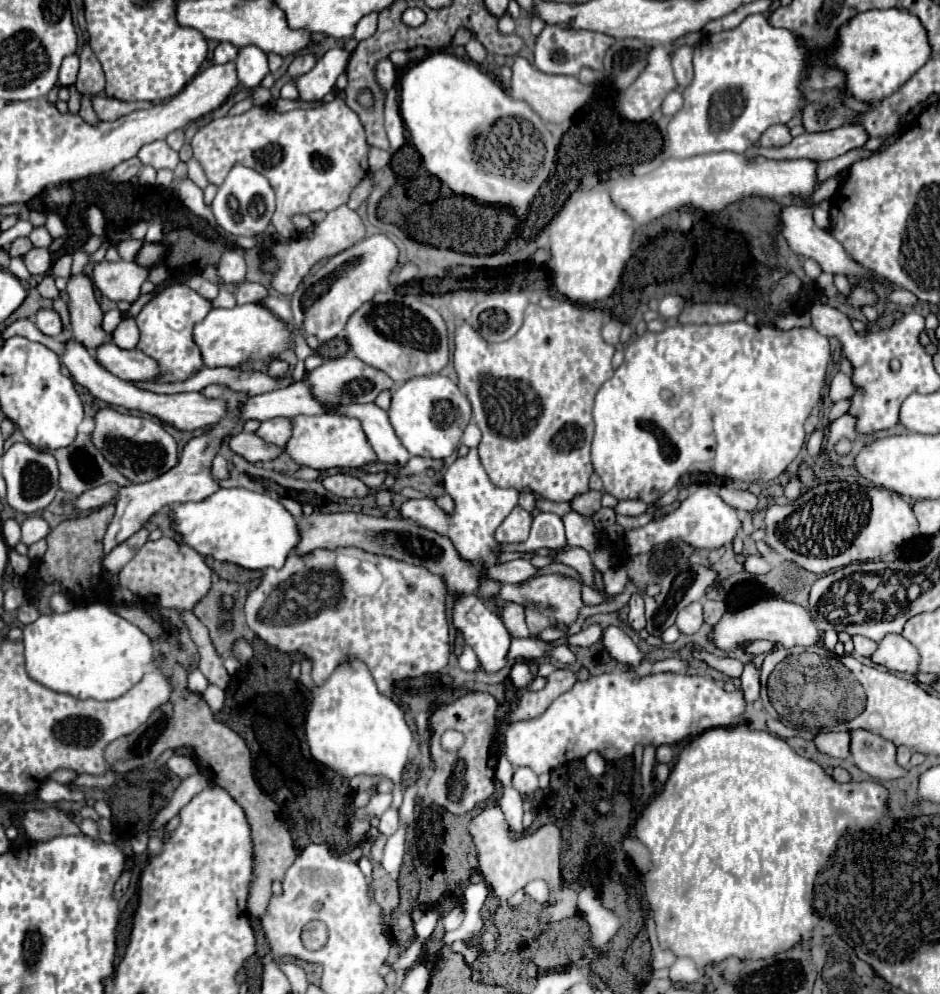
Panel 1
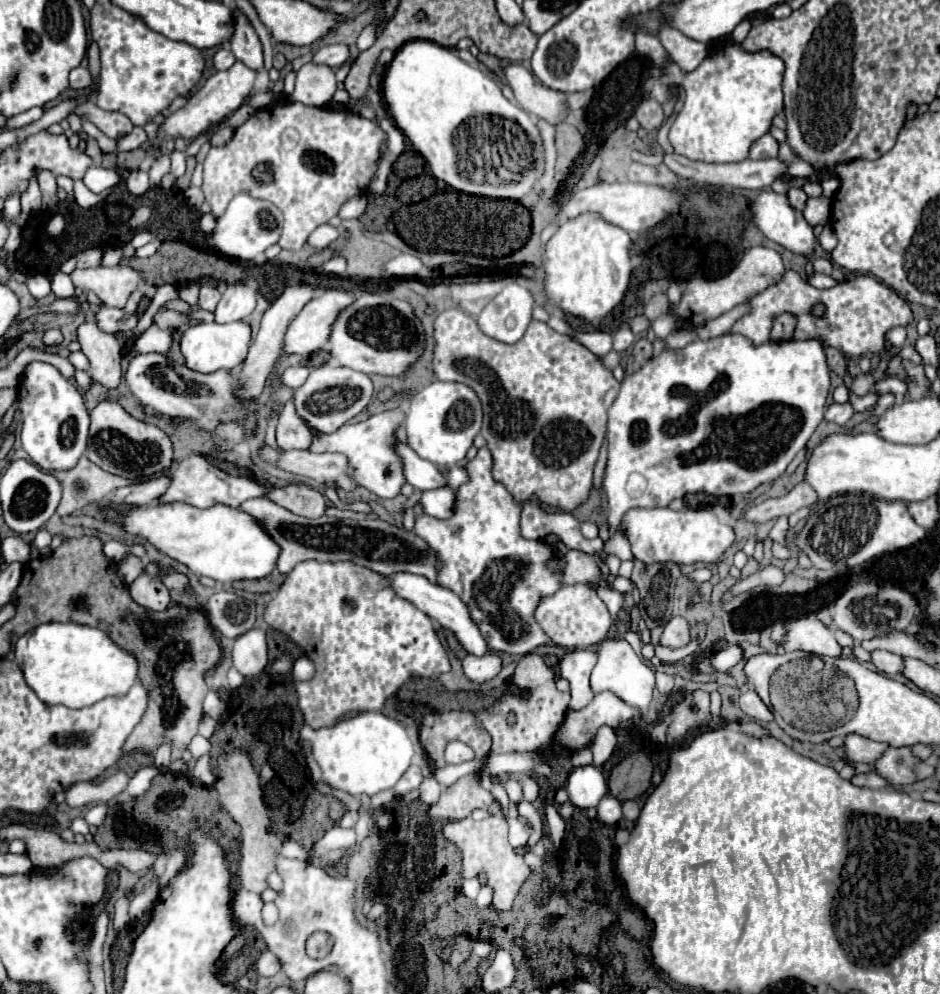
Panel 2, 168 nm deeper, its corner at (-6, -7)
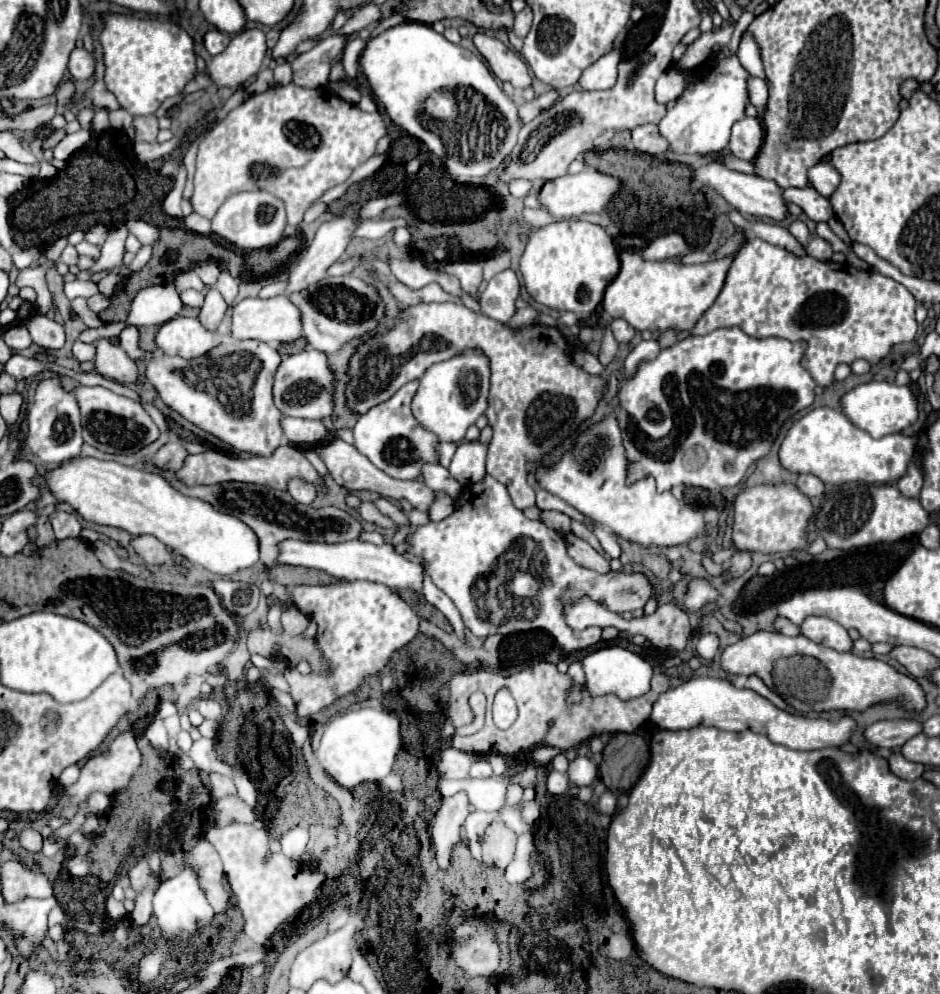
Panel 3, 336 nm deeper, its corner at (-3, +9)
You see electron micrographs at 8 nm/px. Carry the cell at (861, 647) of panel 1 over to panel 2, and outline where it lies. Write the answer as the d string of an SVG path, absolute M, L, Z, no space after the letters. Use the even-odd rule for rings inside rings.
M877 650L871 656L873 656L873 664L877 666L877 670L891 674L891 676L903 672L903 658L901 656L895 656L895 654L885 652L885 650Z

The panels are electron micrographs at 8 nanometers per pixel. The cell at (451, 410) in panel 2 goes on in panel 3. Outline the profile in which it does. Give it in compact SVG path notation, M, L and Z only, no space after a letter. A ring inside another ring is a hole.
M468 350L446 362L430 366L420 378L420 386L412 400L412 414L426 428L434 432L442 442L460 442L468 426L472 426L486 410L488 398L488 360L480 350Z

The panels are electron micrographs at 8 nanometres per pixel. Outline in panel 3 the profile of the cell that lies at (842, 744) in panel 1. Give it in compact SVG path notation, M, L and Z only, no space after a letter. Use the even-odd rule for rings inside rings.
M882 720L874 722L864 730L864 740L872 748L898 750L906 740L922 732L922 724L916 720Z

